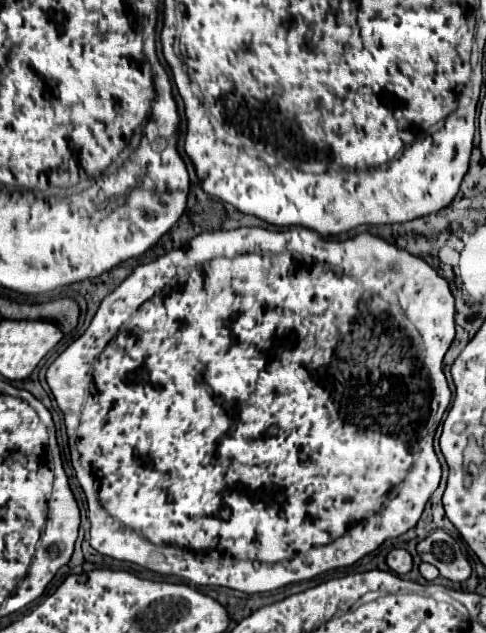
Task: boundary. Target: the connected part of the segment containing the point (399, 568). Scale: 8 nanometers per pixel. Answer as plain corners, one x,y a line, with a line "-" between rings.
395,548
387,556
387,566
391,568
391,572
403,576
403,574
411,572
411,554
403,548

